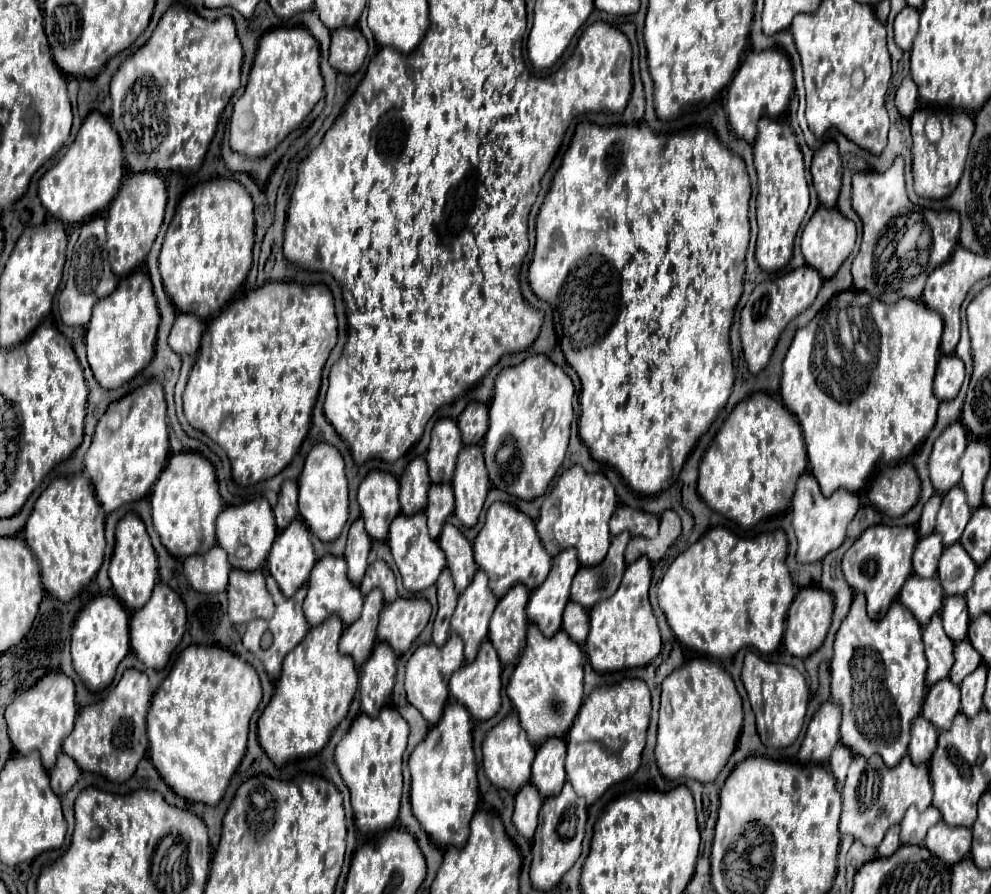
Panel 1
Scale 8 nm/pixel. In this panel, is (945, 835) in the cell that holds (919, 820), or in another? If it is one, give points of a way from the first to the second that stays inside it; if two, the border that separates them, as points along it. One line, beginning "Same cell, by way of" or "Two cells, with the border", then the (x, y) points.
Two cells, with the border (924, 845), (928, 831), (941, 820)

